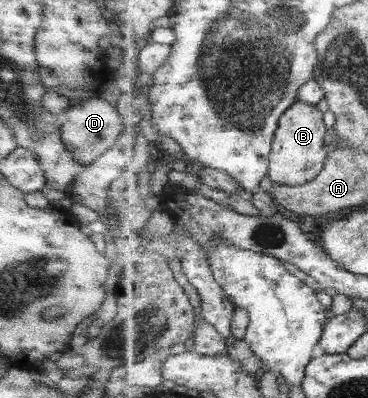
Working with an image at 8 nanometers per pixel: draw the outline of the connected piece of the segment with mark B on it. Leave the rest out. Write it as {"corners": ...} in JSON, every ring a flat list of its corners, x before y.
{"corners":[[298,100,280,118,279,126,276,130,276,137,272,143,272,153,270,154,270,169,268,178,273,183,285,184,287,186,301,186,315,180,325,166,331,148,325,145,325,136,329,132,329,127,325,124,324,113,313,103]]}

